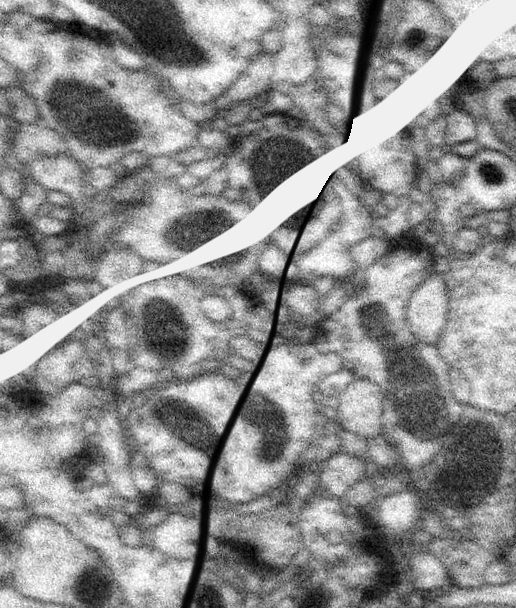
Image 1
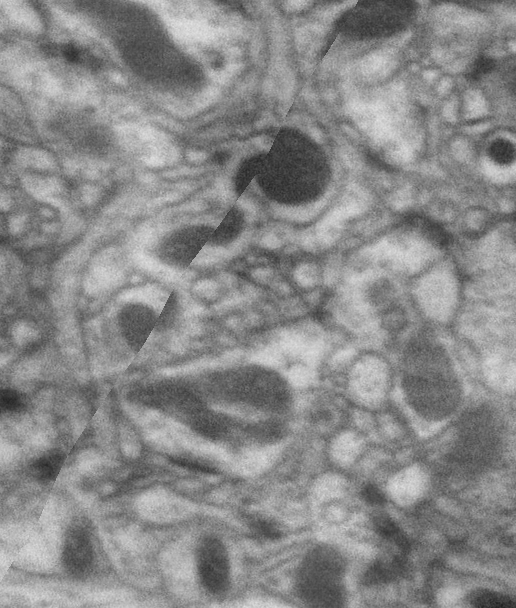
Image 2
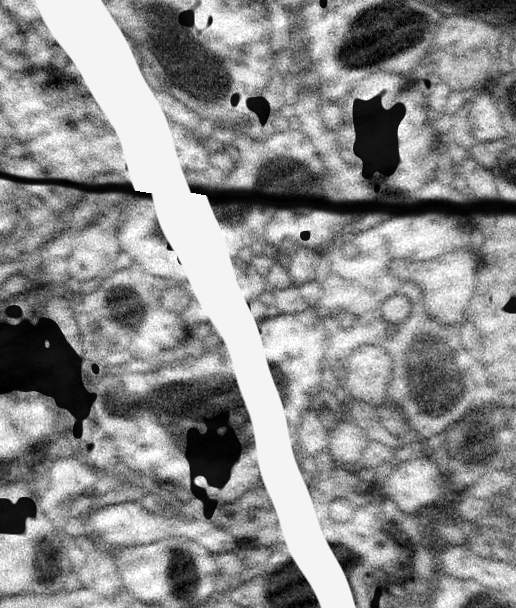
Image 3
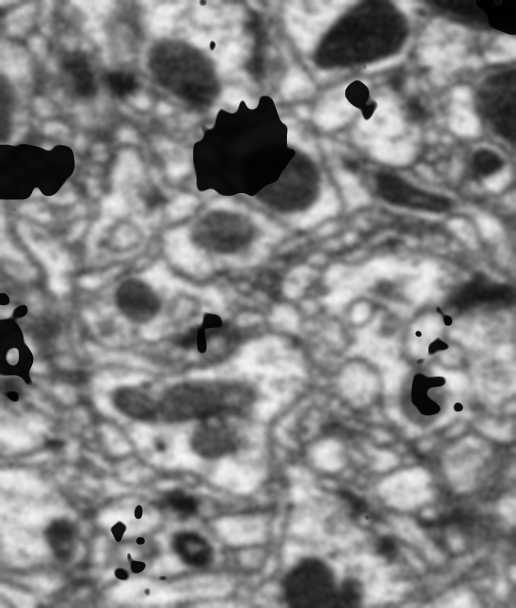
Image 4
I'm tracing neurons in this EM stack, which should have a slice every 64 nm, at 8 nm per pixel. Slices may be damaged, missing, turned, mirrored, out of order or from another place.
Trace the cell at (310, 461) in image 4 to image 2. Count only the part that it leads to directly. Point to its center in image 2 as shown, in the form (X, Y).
(348, 445)

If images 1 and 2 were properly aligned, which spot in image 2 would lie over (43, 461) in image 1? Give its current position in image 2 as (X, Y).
(17, 460)

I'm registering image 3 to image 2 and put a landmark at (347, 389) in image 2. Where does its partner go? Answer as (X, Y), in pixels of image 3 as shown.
(348, 383)

